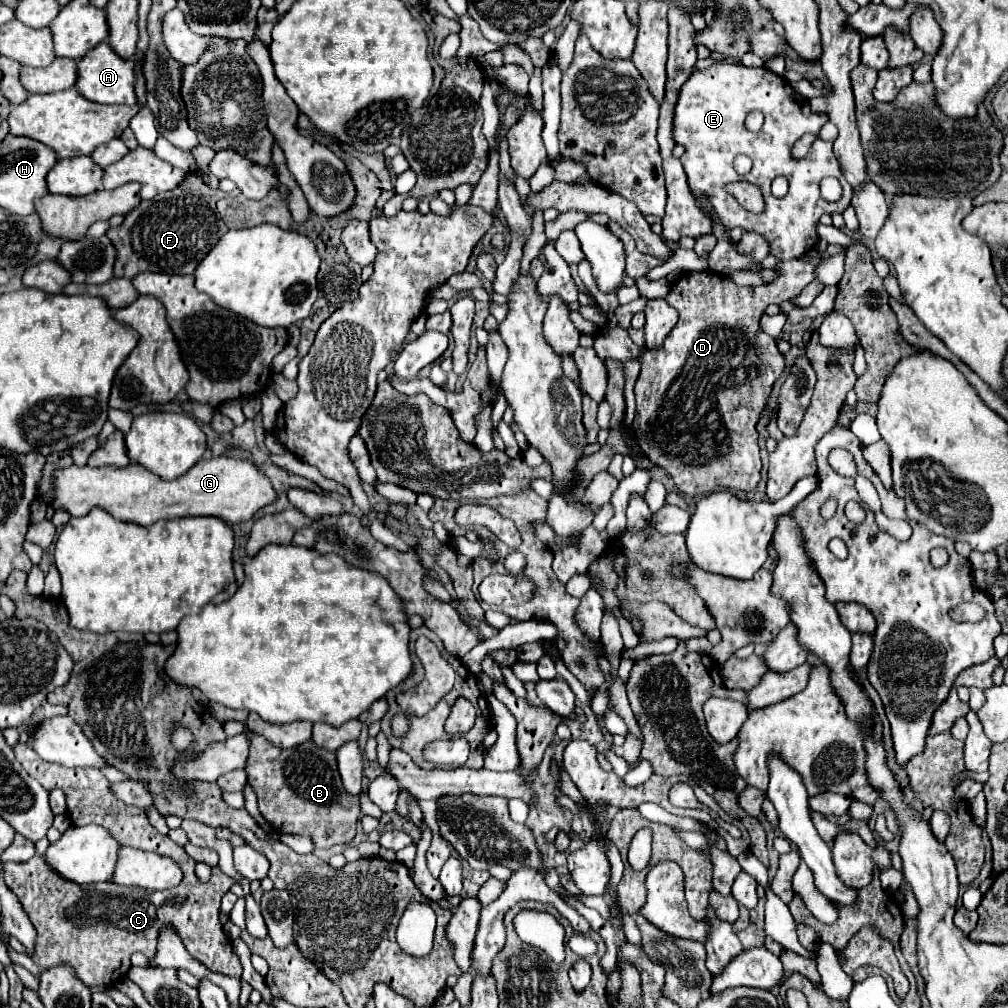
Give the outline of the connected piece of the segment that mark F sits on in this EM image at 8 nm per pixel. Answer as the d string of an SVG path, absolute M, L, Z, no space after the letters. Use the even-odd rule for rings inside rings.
M188 173L186 181L178 189L174 189L170 197L142 201L134 211L124 217L122 225L110 227L106 233L118 251L114 275L134 279L138 273L144 271L176 275L194 273L198 263L228 231L216 211L216 201L220 199L218 193L220 197L224 197L222 191L214 191L206 183L202 183L196 173Z

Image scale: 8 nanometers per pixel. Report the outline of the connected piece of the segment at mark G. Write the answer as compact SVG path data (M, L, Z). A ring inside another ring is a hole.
M216 457L216 459L200 459L188 473L180 479L164 481L156 479L150 471L144 471L140 465L128 467L68 467L56 473L56 499L54 509L64 507L72 517L80 517L88 513L92 507L100 505L116 519L132 521L140 525L152 525L160 519L176 519L176 517L196 517L196 515L212 515L220 517L226 523L244 523L254 517L256 511L276 501L276 491L272 491L272 483L268 483L262 471L256 471L252 463L236 457Z

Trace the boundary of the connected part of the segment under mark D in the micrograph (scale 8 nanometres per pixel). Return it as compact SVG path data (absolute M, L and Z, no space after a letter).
M822 257L808 262L798 259L774 267L779 277L757 287L737 286L721 273L691 271L670 285L666 301L680 313L676 327L670 331L658 351L644 351L640 375L634 385L636 423L634 433L646 457L666 469L678 491L690 497L702 497L716 489L752 491L760 481L760 449L756 421L770 395L770 389L784 369L784 357L776 341L760 329L760 315L770 303L782 303L798 295L814 280L816 265Z

